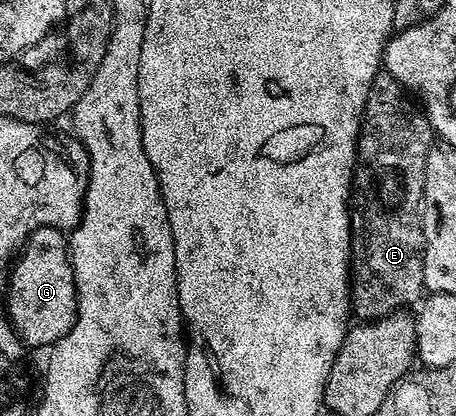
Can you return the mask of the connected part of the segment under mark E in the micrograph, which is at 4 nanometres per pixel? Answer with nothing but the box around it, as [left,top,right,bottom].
[351,71,433,321]

